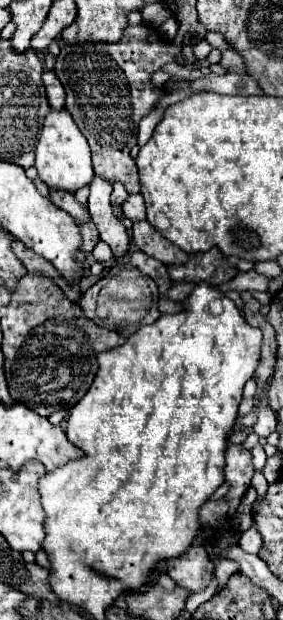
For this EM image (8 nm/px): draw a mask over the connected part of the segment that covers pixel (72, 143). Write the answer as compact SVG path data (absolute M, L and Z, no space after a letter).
M66 109L50 111L44 119L44 127L40 133L40 141L36 145L36 169L38 177L52 189L64 189L74 193L76 189L88 185L94 179L92 161L90 161L90 147L86 137L78 131L72 115Z

